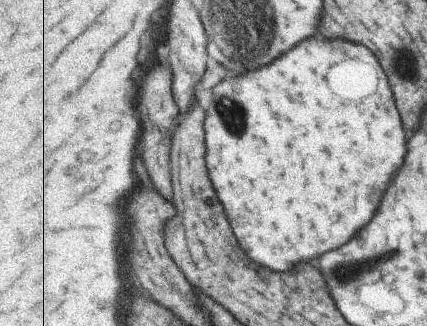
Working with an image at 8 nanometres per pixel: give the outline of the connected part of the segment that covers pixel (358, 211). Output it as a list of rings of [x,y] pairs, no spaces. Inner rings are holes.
[[[319,33],[301,41],[301,46],[297,45],[297,50],[283,54],[277,62],[263,66],[261,70],[249,70],[241,76],[230,74],[218,84],[212,92],[212,102],[206,112],[204,131],[209,174],[217,191],[216,196],[224,206],[229,220],[233,222],[237,240],[241,242],[241,246],[245,246],[245,252],[255,262],[261,262],[263,266],[279,272],[293,268],[301,260],[311,260],[321,256],[323,252],[335,250],[349,242],[353,236],[357,236],[359,230],[371,222],[381,202],[381,196],[391,182],[391,176],[403,166],[407,154],[407,134],[395,104],[395,96],[375,54],[361,43],[341,37],[327,39]]]

